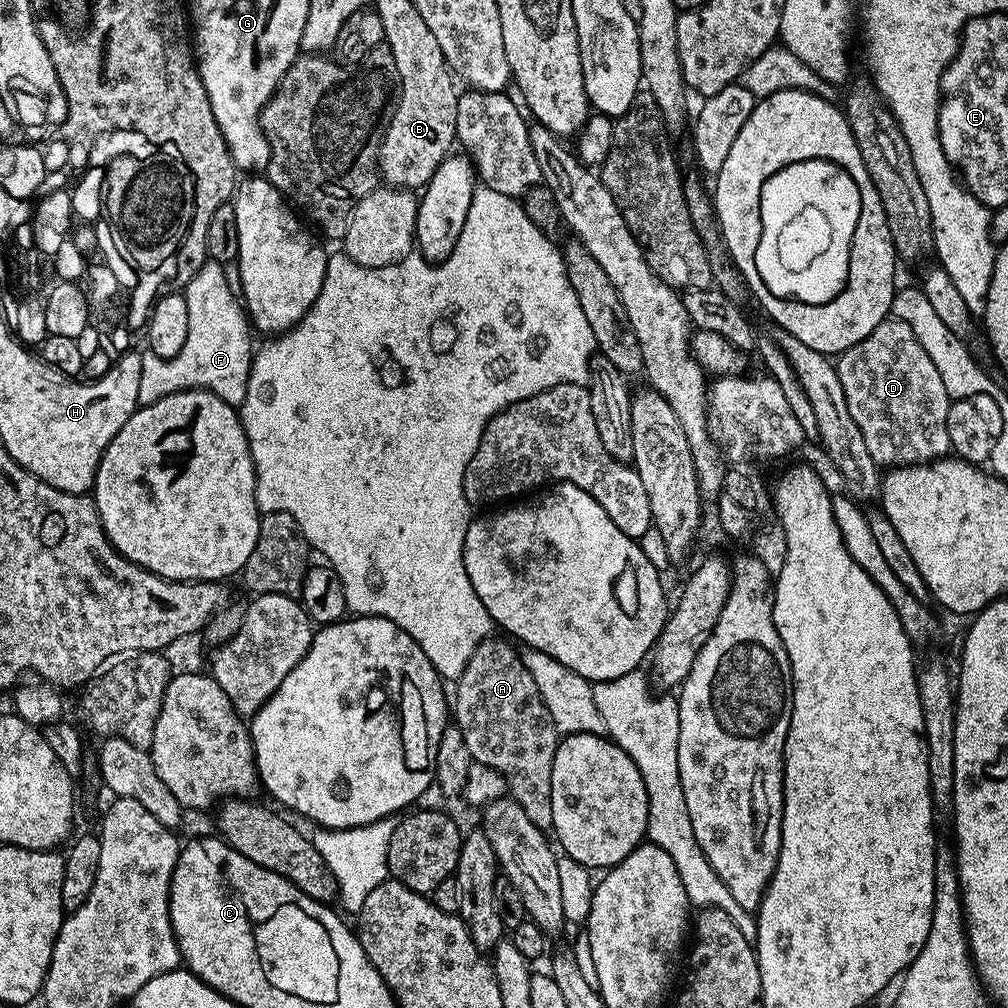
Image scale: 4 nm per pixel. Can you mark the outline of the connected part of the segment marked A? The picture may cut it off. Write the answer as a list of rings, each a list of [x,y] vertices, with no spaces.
[[[496,639],[482,641],[470,662],[466,662],[460,679],[455,681],[454,723],[462,730],[462,738],[466,738],[466,747],[470,749],[473,761],[482,766],[494,766],[494,770],[506,778],[508,796],[526,810],[534,826],[548,830],[552,827],[550,770],[554,770],[558,733],[546,702],[542,702],[542,694],[538,694],[538,686],[534,686],[534,678],[530,678],[523,655],[519,651],[516,653],[517,645],[507,639]]]

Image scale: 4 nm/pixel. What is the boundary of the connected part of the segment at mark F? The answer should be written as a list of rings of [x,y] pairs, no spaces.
[[[205,260],[182,294],[190,314],[186,343],[169,360],[151,354],[141,355],[142,378],[138,378],[137,405],[152,404],[175,392],[185,392],[188,388],[203,388],[233,406],[243,404],[252,369],[254,332],[241,297],[236,296],[226,282],[224,265],[216,260]]]

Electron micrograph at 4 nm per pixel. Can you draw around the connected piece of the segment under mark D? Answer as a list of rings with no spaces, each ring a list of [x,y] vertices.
[[[895,318],[883,320],[874,326],[874,330],[870,330],[866,338],[862,338],[862,342],[839,353],[835,366],[842,382],[842,394],[846,394],[846,407],[854,417],[854,422],[858,422],[862,438],[866,438],[866,450],[870,450],[870,458],[874,458],[881,469],[930,464],[952,452],[950,430],[946,430],[946,414],[950,403],[946,385],[934,362],[930,362],[930,354],[922,350],[922,342],[914,338],[914,330],[910,330],[906,322]]]

